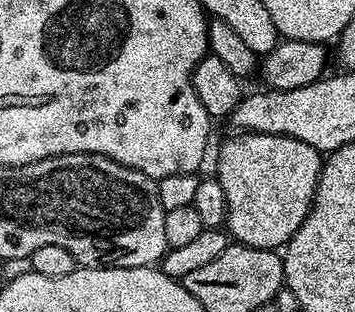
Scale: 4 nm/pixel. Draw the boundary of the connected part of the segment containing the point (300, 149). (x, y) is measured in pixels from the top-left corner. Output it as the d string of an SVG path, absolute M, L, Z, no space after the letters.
M239 132L231 137L219 150L217 171L227 201L226 229L240 246L278 251L311 211L323 158L320 151L289 136Z

